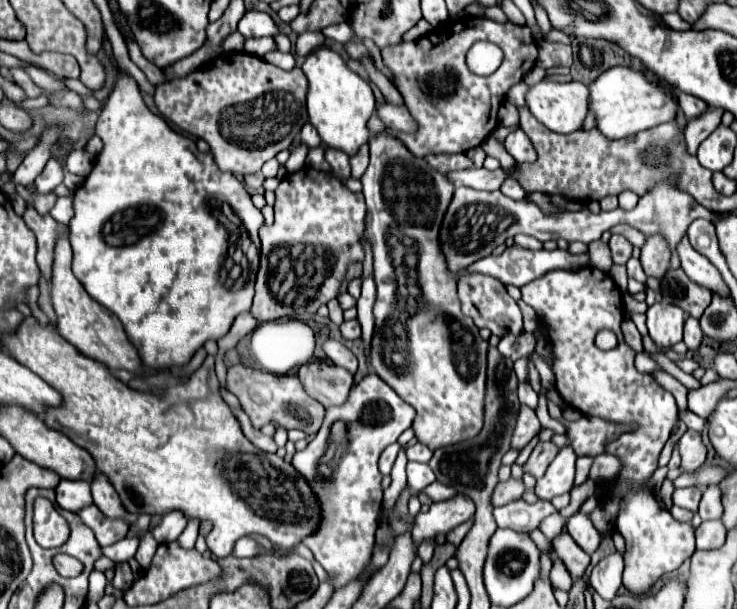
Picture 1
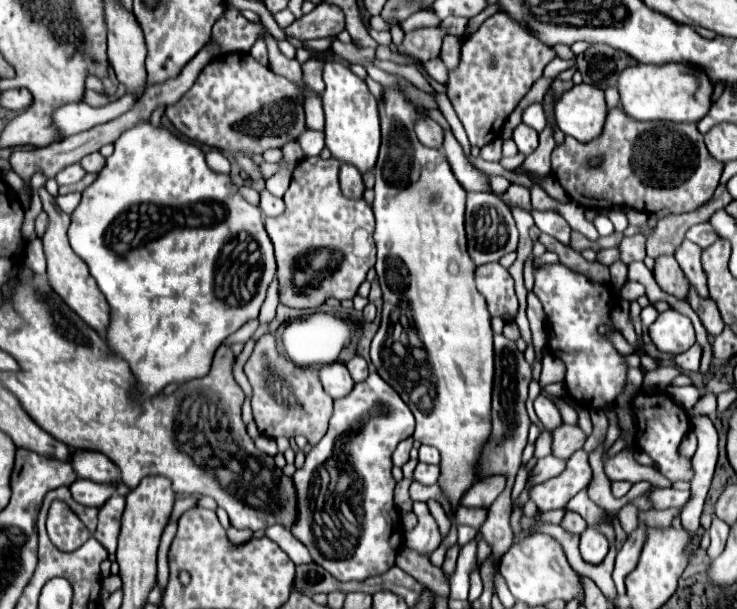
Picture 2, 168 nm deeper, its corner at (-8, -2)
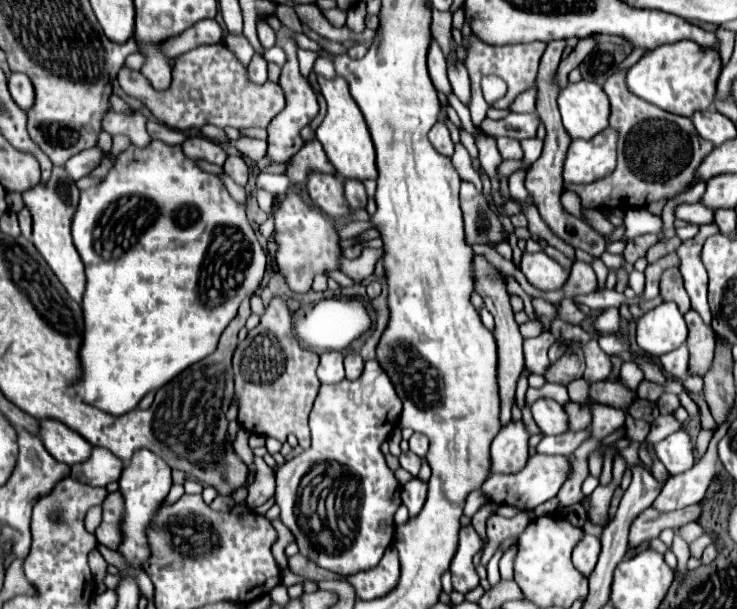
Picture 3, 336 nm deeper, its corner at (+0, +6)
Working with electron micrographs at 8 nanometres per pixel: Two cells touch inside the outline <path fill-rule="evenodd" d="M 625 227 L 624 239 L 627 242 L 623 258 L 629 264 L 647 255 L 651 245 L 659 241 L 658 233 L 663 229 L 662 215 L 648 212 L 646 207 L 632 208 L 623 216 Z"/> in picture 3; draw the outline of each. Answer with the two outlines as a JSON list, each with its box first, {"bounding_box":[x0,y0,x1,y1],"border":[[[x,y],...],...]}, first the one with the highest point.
[{"bounding_box":[623,207,663,239],"border":[[[646,207],[632,208],[623,216],[625,227],[624,239],[637,238],[644,234],[657,234],[663,229],[662,215],[648,212]]]},{"bounding_box":[623,234,659,265],"border":[[[644,234],[637,238],[627,239],[623,258],[633,265],[638,259],[645,257],[651,245],[657,244],[657,241],[659,241],[657,234]]]}]

